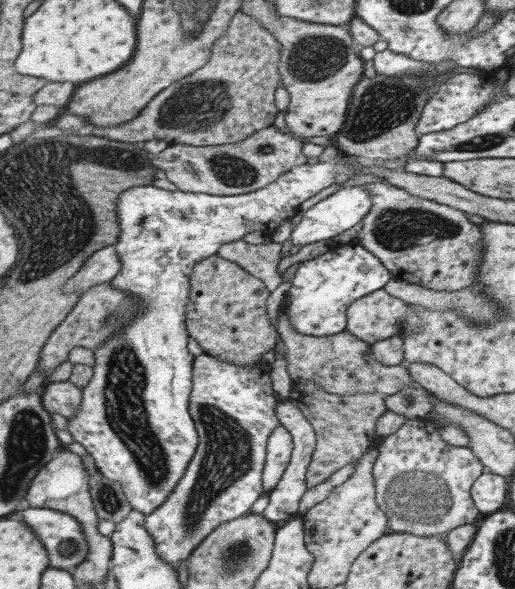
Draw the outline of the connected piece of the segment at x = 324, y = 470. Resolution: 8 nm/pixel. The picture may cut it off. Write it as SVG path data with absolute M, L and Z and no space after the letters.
M301 380L292 386L288 399L313 425L318 441L307 472L307 485L312 488L325 483L345 465L361 459L372 445L379 442L377 421L380 421L380 417L387 411L385 395L381 392L359 392L351 396L333 394L313 380Z

